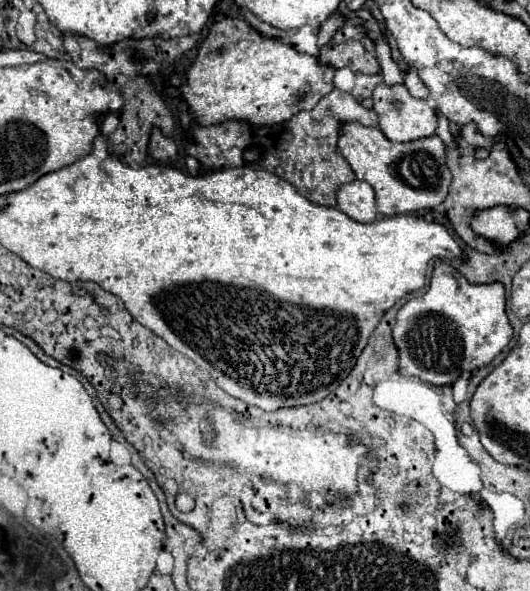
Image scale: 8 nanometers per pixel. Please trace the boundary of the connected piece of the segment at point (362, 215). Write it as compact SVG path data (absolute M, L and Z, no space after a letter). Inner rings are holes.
M352 181L338 189L338 209L358 223L372 223L376 219L374 189L366 181Z

